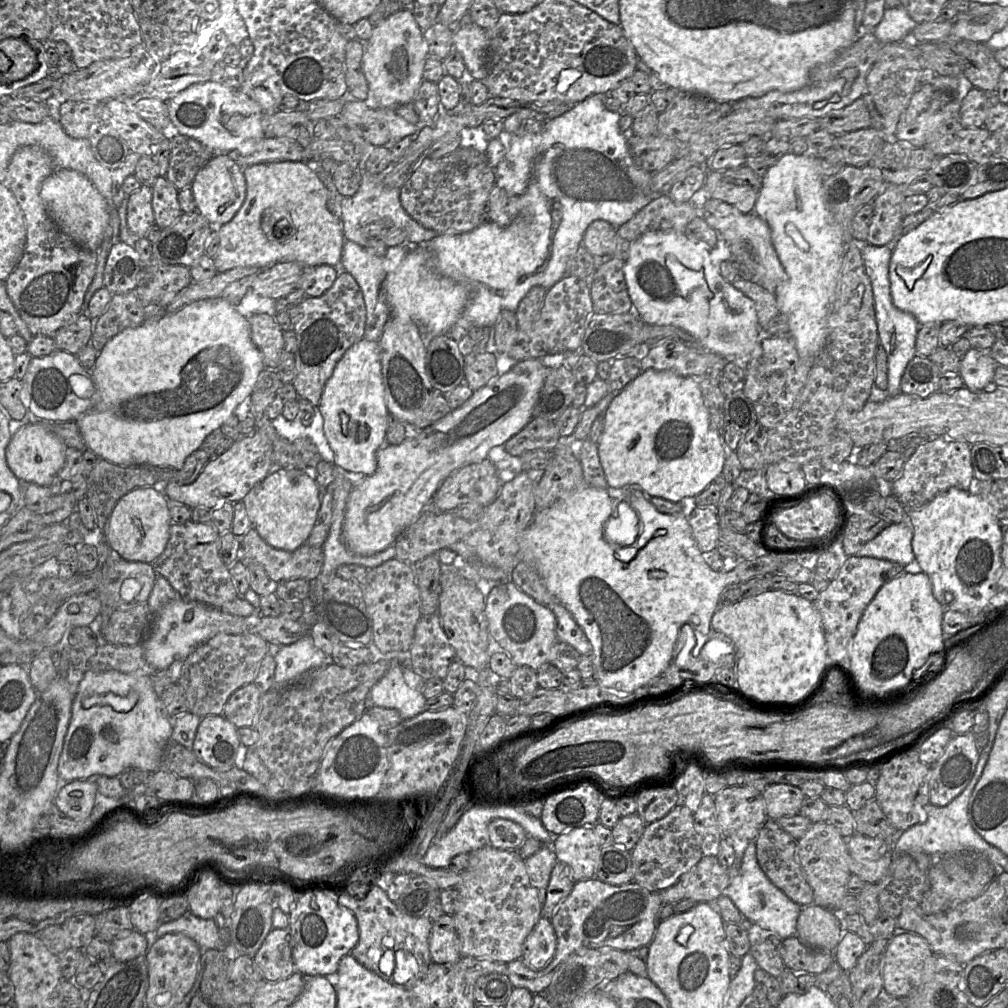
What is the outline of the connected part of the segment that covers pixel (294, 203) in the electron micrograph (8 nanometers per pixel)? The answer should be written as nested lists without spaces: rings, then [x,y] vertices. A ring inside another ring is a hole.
[[[283,160],[253,164],[243,167],[246,183],[245,199],[235,216],[218,227],[219,245],[213,257],[217,272],[224,272],[237,267],[267,268],[280,262],[297,262],[302,267],[322,264],[340,268],[342,250],[346,241],[340,219],[327,208],[329,192],[320,181],[316,172],[305,161]],[[268,207],[284,207],[290,214],[295,226],[294,236],[286,243],[270,241],[261,229],[261,215]]]

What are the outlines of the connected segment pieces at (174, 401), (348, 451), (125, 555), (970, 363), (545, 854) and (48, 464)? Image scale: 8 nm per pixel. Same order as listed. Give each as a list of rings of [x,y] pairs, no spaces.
[[[224,299],[198,300],[176,312],[166,312],[157,320],[144,320],[139,326],[126,328],[112,337],[98,353],[95,365],[91,370],[96,388],[94,407],[74,421],[78,425],[86,448],[94,452],[99,458],[120,466],[155,465],[180,470],[186,458],[200,449],[204,438],[233,415],[240,404],[247,403],[263,369],[265,369],[263,356],[251,340],[248,319],[239,314],[236,307]]]
[[[362,338],[351,346],[337,362],[333,374],[325,383],[317,406],[323,417],[325,436],[334,452],[333,464],[346,471],[373,475],[377,470],[377,453],[386,443],[388,409],[382,375],[381,349],[378,342]]]
[[[144,486],[131,490],[119,499],[104,526],[104,534],[110,548],[122,559],[153,563],[167,545],[171,524],[167,498],[154,487]]]
[[[971,348],[960,361],[959,374],[964,386],[971,391],[991,387],[997,365],[988,351]]]
[[[543,844],[536,853],[525,859],[527,874],[531,885],[538,890],[541,904],[545,902],[550,875],[557,861],[551,844]]]
[[[28,417],[11,436],[5,450],[8,467],[22,483],[47,486],[65,461],[66,445],[47,427],[46,422]]]

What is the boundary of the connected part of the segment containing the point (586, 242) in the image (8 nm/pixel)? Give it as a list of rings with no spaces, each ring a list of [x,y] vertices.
[[[595,220],[586,229],[582,244],[594,256],[613,254],[618,228],[605,220]]]

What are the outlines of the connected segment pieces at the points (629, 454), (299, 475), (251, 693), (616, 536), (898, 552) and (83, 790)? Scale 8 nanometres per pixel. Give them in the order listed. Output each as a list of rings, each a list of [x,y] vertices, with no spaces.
[[[654,369],[642,370],[613,398],[604,414],[604,427],[597,443],[597,449],[608,487],[622,489],[637,487],[648,496],[660,497],[672,502],[680,502],[685,497],[695,497],[714,483],[715,478],[722,474],[727,456],[727,449],[723,445],[721,435],[711,426],[710,413],[704,405],[697,380],[690,376],[679,376],[669,370],[657,371]]]
[[[273,469],[242,500],[252,528],[271,547],[294,551],[307,542],[321,505],[321,491],[311,471]]]
[[[254,683],[236,690],[224,706],[223,716],[238,729],[253,727],[260,709],[262,693]]]
[[[628,499],[621,500],[612,510],[604,526],[605,538],[615,546],[631,546],[640,533],[640,522]]]
[[[910,523],[890,524],[856,554],[889,560],[902,566],[915,560],[912,550],[913,528]]]
[[[95,779],[74,780],[67,783],[55,796],[54,804],[66,816],[83,820],[93,810],[97,794]]]

